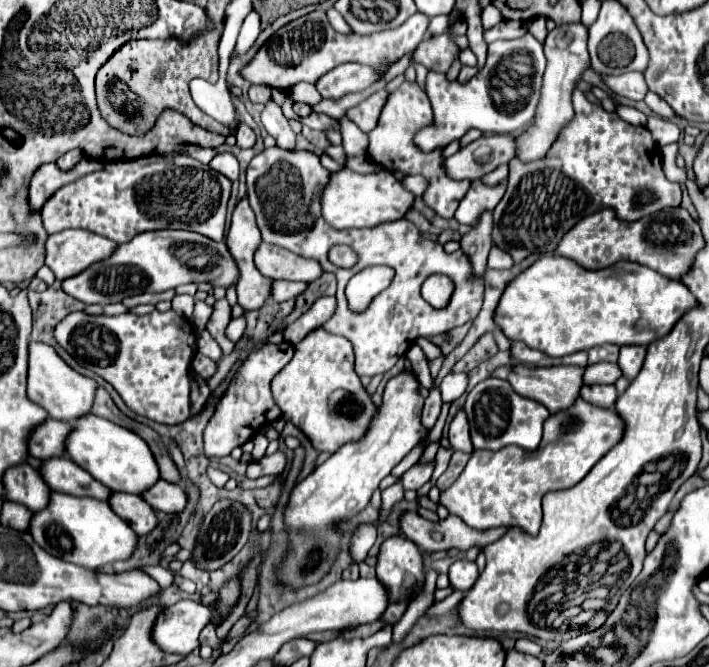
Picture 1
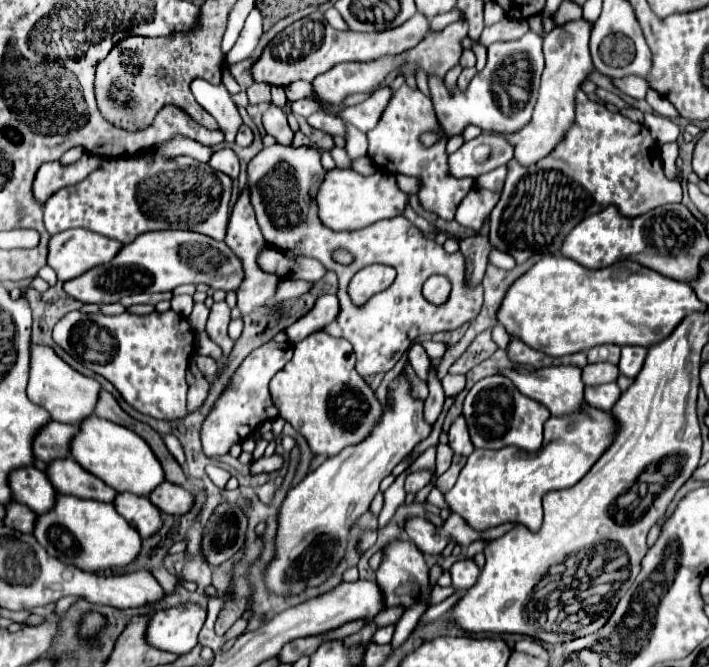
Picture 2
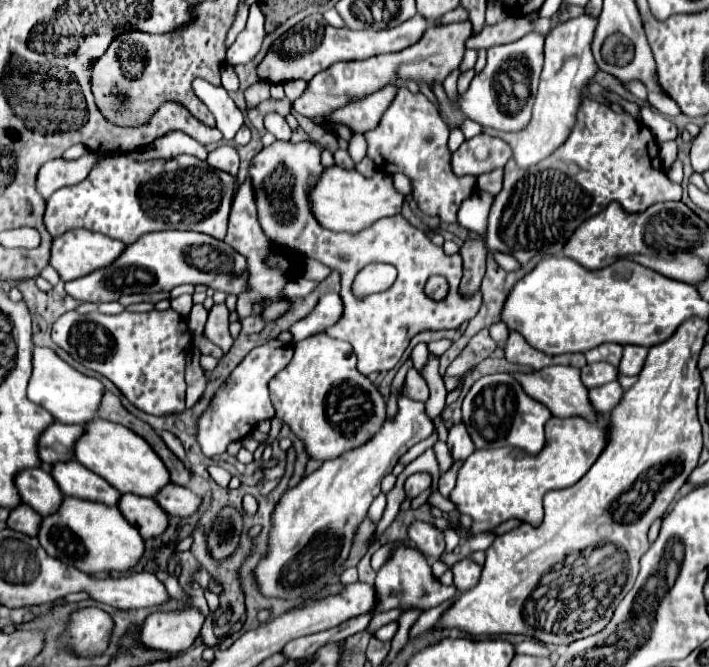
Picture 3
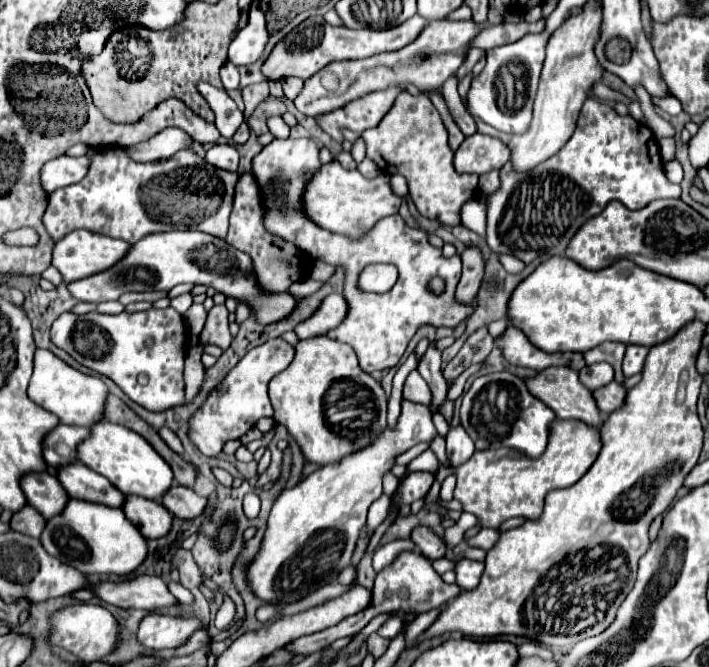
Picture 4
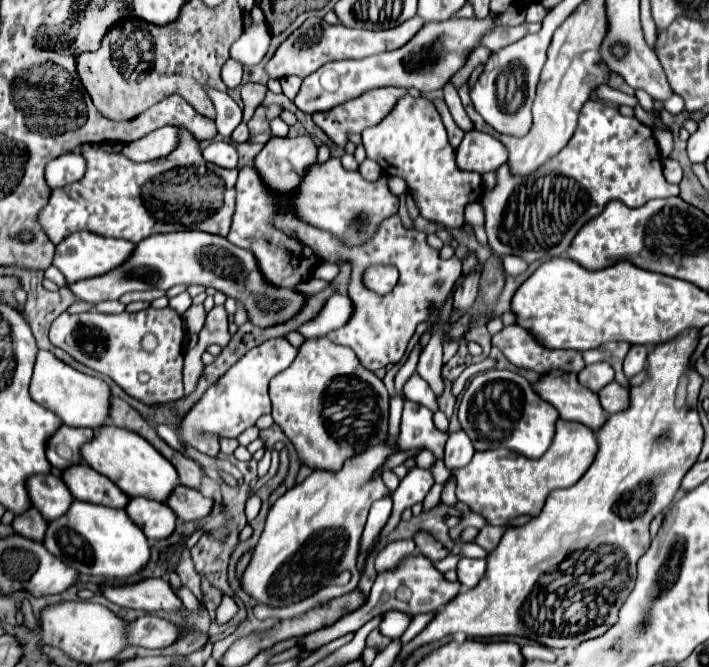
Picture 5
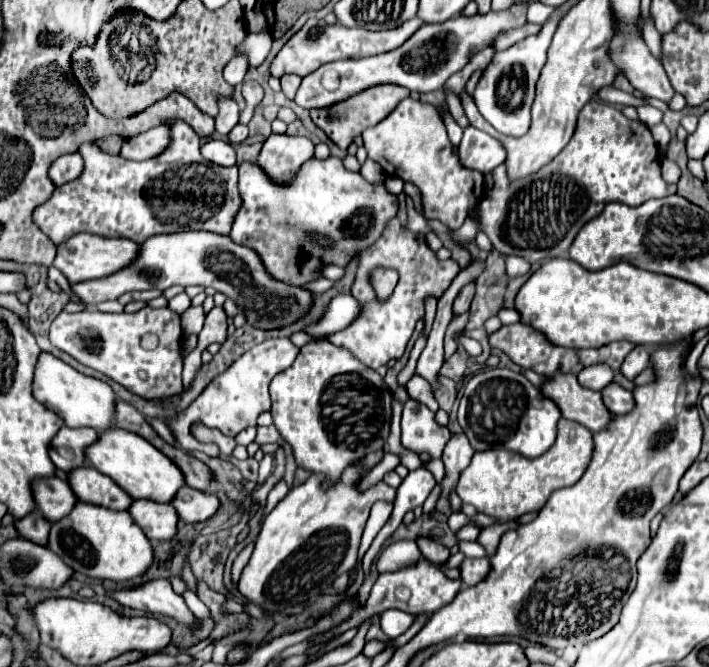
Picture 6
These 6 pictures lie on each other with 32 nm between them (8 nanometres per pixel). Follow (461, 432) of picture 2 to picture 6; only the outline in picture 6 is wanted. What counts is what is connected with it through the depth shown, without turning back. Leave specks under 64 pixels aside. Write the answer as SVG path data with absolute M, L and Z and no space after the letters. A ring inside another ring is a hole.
M464 434L460 436L452 436L448 446L444 448L444 454L442 454L442 462L446 466L446 476L442 480L442 492L440 492L440 498L436 502L436 510L440 510L442 514L450 516L452 514L452 506L450 506L450 494L456 490L456 484L460 480L460 472L464 468L468 468L470 460L472 460L472 454L474 454L474 448L470 446L468 438Z

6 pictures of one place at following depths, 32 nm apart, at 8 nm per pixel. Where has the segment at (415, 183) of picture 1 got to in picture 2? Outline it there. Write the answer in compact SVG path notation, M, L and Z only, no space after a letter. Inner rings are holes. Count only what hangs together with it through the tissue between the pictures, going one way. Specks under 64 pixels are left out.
M396 174L396 184L406 194L416 194L418 192L418 180L416 178L410 178L410 176L404 176L404 174Z

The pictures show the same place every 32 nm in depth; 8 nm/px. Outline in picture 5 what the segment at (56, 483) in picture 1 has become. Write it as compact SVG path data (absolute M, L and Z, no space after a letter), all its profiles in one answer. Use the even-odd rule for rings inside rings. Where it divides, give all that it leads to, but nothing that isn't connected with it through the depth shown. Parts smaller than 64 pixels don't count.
M88 464L68 468L62 478L72 496L82 502L92 502L108 508L126 508L128 504L128 496L124 496L124 492L120 492L112 480L98 474Z

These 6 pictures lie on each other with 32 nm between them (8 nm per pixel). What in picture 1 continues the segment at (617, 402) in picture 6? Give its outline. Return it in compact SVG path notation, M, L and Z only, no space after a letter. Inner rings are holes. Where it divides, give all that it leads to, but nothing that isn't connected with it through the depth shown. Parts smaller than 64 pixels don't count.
M614 384L582 386L582 398L598 408L610 408L610 406L614 406L614 402L618 398L618 390Z

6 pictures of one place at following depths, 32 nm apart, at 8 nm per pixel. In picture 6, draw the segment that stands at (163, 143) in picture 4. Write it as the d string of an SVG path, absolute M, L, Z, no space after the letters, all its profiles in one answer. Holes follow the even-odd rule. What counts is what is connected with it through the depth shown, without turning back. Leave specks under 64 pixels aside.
M158 126L130 140L124 140L120 156L130 160L146 160L148 156L160 154L164 146L168 146L168 130L164 126Z

